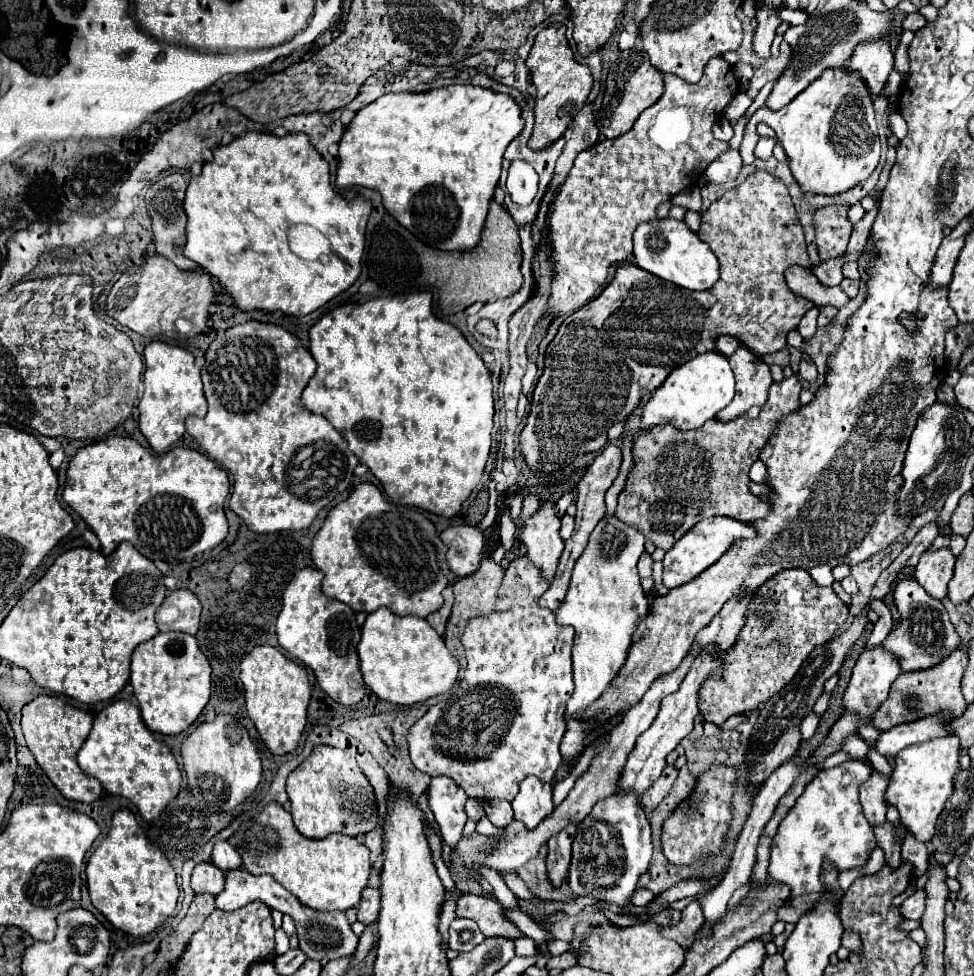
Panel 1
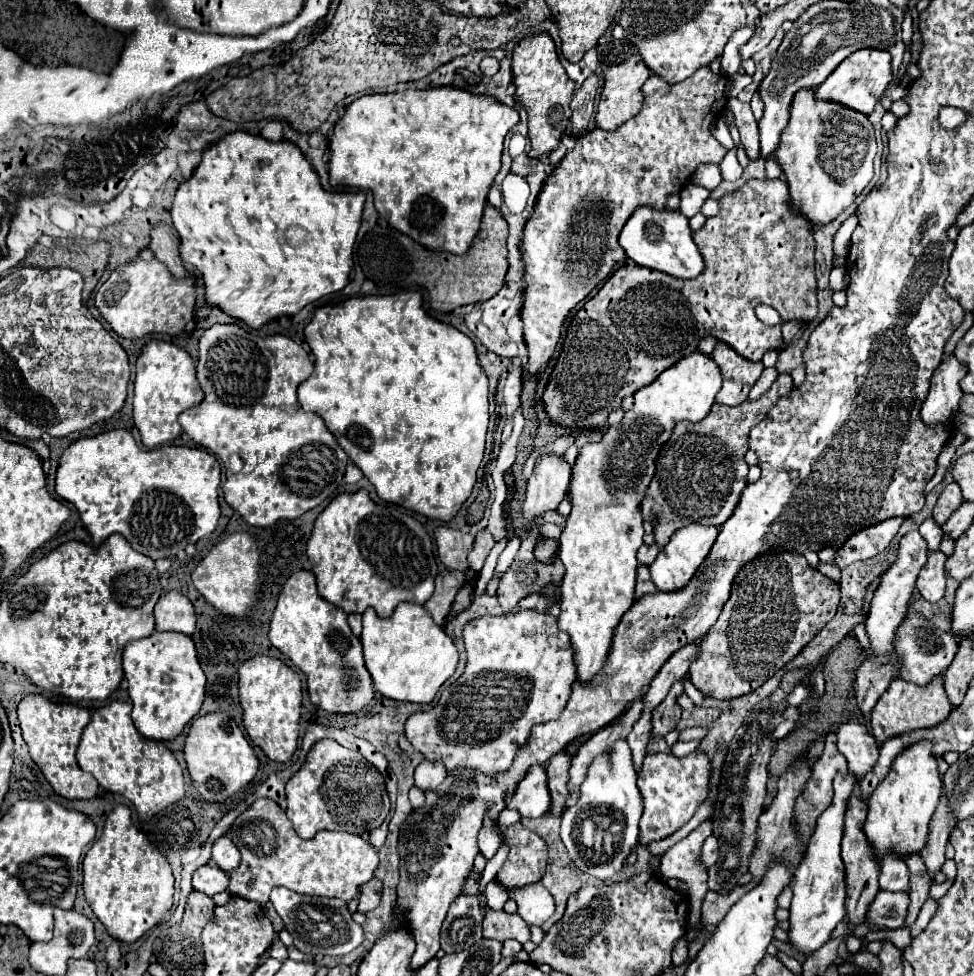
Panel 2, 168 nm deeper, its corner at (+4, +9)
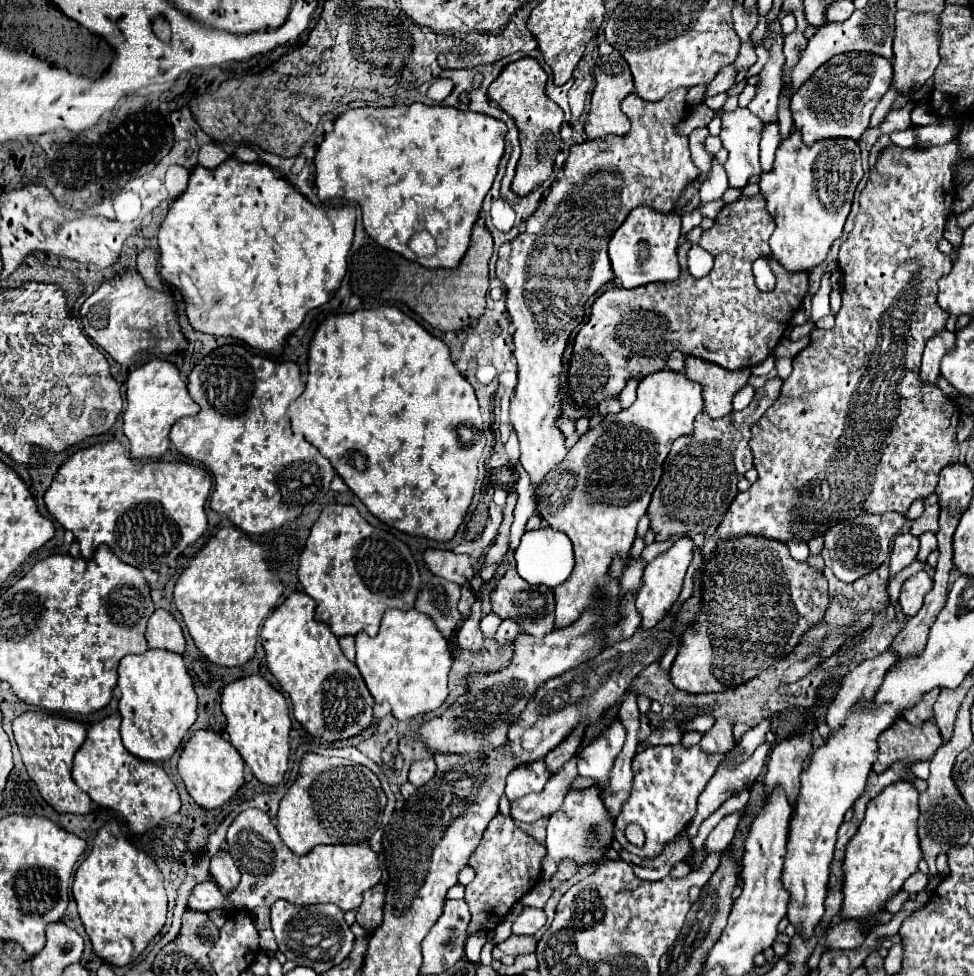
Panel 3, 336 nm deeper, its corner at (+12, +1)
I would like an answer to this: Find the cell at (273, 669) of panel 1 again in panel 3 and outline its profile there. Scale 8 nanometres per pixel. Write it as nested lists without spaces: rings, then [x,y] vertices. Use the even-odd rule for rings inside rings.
[[[247,676],[225,686],[221,696],[221,710],[227,718],[229,742],[241,754],[253,776],[267,786],[277,786],[289,764],[289,706],[281,692],[277,692],[265,678]]]

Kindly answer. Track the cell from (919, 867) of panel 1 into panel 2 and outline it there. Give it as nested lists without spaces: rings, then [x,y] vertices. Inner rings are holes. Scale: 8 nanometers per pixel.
[[[907,854],[907,858],[903,858],[903,862],[907,864],[909,868],[909,896],[911,896],[911,906],[909,906],[909,920],[905,922],[905,926],[911,926],[923,906],[923,902],[927,900],[929,896],[929,888],[931,888],[931,882],[929,882],[929,876],[927,876],[927,870],[925,870],[925,864],[921,862],[921,856],[919,854]]]

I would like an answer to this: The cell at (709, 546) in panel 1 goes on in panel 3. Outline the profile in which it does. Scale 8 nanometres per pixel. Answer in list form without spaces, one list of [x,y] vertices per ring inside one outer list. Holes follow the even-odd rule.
[[[683,538],[683,540],[677,540],[667,552],[659,554],[655,560],[651,560],[647,564],[645,576],[643,576],[643,586],[635,598],[635,606],[641,614],[641,628],[649,630],[655,624],[659,624],[667,616],[667,612],[671,610],[675,600],[679,598],[687,566],[691,564],[691,552],[693,552],[693,544],[689,542],[689,538]]]

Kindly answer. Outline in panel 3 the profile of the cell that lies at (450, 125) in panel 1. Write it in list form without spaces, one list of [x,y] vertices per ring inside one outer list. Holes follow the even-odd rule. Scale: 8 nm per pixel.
[[[361,106],[347,110],[335,120],[333,130],[325,134],[313,158],[317,196],[321,202],[327,198],[357,202],[363,212],[365,232],[383,248],[407,260],[417,260],[425,268],[455,268],[469,248],[471,228],[497,176],[505,132],[507,126],[491,116],[445,106]],[[421,230],[427,230],[437,242],[433,256],[417,258],[407,246],[409,238]]]

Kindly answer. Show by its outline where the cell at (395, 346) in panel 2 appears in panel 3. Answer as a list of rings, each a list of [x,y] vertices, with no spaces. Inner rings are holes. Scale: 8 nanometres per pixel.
[[[381,306],[375,310],[357,310],[353,314],[339,314],[329,316],[315,332],[311,346],[309,346],[309,374],[307,374],[307,386],[305,392],[289,406],[289,420],[291,430],[295,434],[303,434],[307,442],[311,442],[337,470],[337,474],[343,478],[343,482],[353,490],[353,494],[367,506],[367,510],[377,516],[381,522],[385,522],[391,528],[397,528],[399,532],[405,532],[409,536],[421,536],[437,542],[449,542],[455,534],[461,522],[467,516],[467,510],[471,506],[473,494],[475,494],[475,482],[479,476],[479,458],[485,448],[485,436],[483,436],[483,418],[479,412],[479,404],[475,398],[473,386],[461,376],[461,372],[455,368],[449,356],[449,348],[435,336],[431,336],[423,326],[419,326],[413,318],[403,314],[395,306]]]

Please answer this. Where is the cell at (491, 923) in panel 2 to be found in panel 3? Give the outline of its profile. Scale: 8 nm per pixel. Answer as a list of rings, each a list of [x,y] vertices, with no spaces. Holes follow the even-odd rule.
[[[511,936],[493,948],[493,958],[501,960],[507,954],[511,954],[511,956],[531,954],[531,952],[535,952],[535,946],[537,946],[535,936]]]

